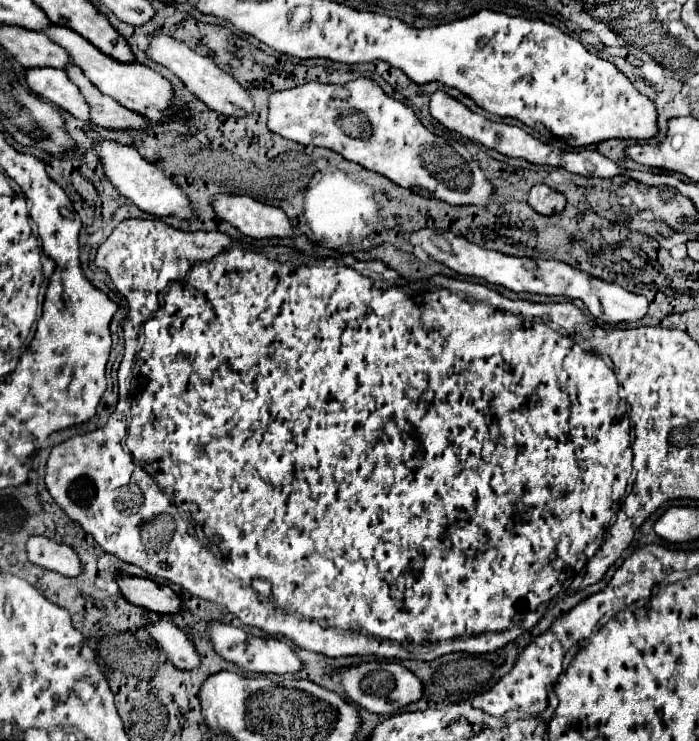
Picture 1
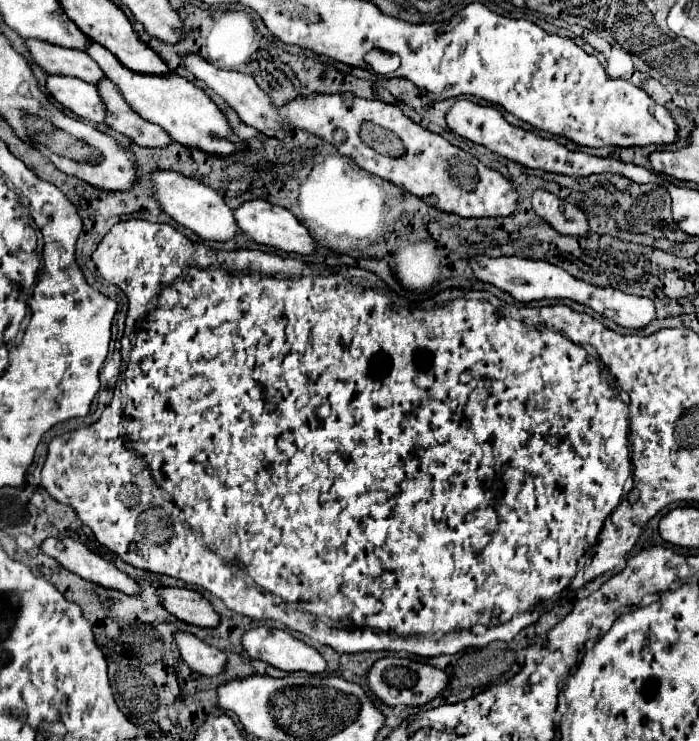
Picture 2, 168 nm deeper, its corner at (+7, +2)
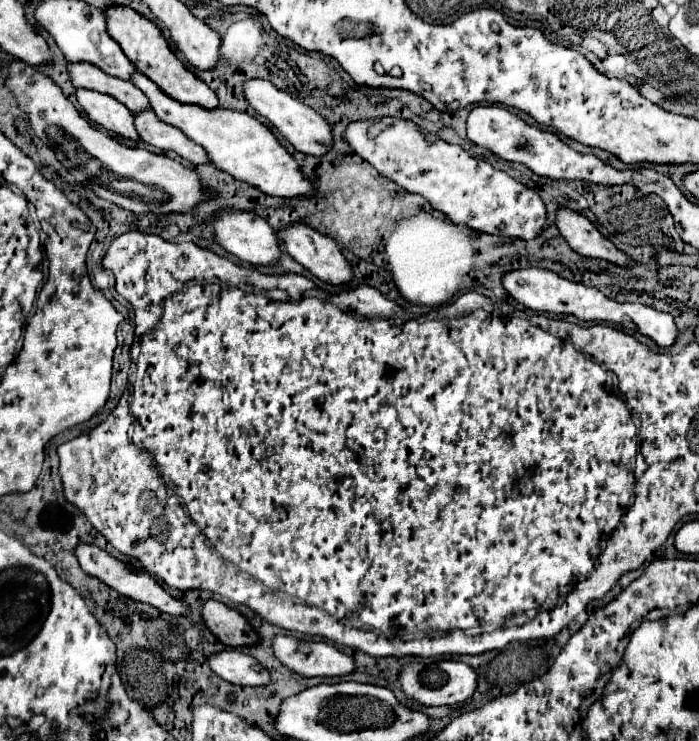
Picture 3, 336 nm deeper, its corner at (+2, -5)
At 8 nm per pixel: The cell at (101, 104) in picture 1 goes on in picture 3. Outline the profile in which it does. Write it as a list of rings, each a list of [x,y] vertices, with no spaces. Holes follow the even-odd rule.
[[[142,111],[142,113],[134,113],[134,123],[136,129],[140,133],[140,139],[148,145],[154,145],[162,151],[172,151],[178,153],[180,157],[184,157],[186,161],[190,161],[192,165],[200,165],[200,163],[210,163],[210,157],[206,155],[206,151],[202,151],[202,147],[198,147],[192,139],[188,139],[182,131],[178,131],[176,127],[162,123],[154,111]]]

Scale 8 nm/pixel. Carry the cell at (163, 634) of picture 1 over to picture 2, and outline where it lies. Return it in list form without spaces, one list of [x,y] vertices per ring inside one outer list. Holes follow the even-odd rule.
[[[175,632],[173,636],[179,652],[181,652],[181,660],[197,674],[203,676],[213,676],[217,672],[223,670],[225,666],[225,654],[217,648],[207,646],[205,642],[201,642],[197,636],[189,634],[189,632]]]

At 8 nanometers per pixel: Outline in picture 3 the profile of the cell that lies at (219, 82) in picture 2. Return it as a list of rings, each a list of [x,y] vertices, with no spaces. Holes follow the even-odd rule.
[[[262,79],[246,81],[244,97],[250,103],[250,107],[256,109],[256,113],[260,113],[264,119],[268,119],[272,123],[272,127],[276,127],[294,145],[296,151],[306,153],[306,155],[316,155],[316,157],[322,157],[332,151],[332,145],[334,145],[332,125],[318,111],[314,111],[312,107],[294,99],[286,91],[276,89],[270,81],[262,81]]]

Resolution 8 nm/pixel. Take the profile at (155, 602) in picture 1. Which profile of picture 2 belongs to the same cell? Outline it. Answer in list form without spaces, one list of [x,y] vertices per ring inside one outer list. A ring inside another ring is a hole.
[[[161,586],[159,600],[161,600],[161,606],[167,608],[167,612],[171,612],[175,618],[187,624],[203,626],[203,628],[211,628],[219,624],[219,616],[213,612],[211,604],[195,590]]]

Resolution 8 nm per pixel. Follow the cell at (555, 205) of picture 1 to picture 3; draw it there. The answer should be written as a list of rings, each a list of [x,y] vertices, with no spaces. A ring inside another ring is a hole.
[[[558,209],[556,225],[562,237],[568,241],[568,245],[584,257],[606,259],[620,267],[632,267],[636,263],[630,255],[620,251],[612,241],[602,237],[600,231],[594,227],[594,223],[582,213],[570,209]]]

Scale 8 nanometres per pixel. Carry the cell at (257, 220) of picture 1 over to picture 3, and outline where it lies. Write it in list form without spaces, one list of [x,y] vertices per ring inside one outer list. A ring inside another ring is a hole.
[[[298,223],[298,225],[292,225],[284,231],[278,231],[278,239],[280,239],[282,251],[292,255],[300,265],[304,265],[318,279],[322,279],[330,285],[344,285],[344,283],[352,281],[352,277],[354,277],[352,265],[350,265],[350,261],[346,261],[346,257],[342,255],[340,247],[336,245],[336,241],[332,237],[322,235],[304,223]]]

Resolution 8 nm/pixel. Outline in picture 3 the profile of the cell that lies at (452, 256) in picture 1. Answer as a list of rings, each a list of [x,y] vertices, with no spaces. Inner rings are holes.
[[[520,269],[512,271],[504,277],[506,291],[524,307],[534,311],[546,311],[546,313],[558,313],[558,315],[574,315],[582,321],[610,321],[618,323],[624,329],[636,329],[638,333],[650,337],[658,347],[670,347],[676,343],[678,327],[670,313],[656,311],[646,305],[638,303],[618,303],[614,299],[608,299],[594,287],[586,287],[582,283],[572,283],[568,279],[562,279],[560,275],[546,271],[546,269]]]

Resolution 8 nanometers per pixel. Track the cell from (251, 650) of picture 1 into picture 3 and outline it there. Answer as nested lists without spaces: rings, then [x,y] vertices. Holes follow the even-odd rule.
[[[288,635],[274,637],[274,655],[304,677],[342,677],[356,669],[350,655],[324,641],[300,641]]]

